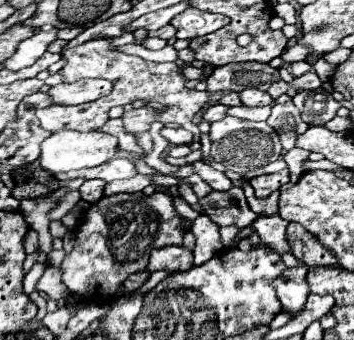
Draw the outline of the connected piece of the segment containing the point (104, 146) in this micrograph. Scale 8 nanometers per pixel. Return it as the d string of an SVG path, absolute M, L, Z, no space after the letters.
M63 129L53 135L49 135L41 143L41 157L39 163L45 171L51 173L67 173L73 169L83 169L83 167L97 167L101 163L107 163L115 157L117 153L117 139L113 135L107 135L103 131L73 131L73 129Z

